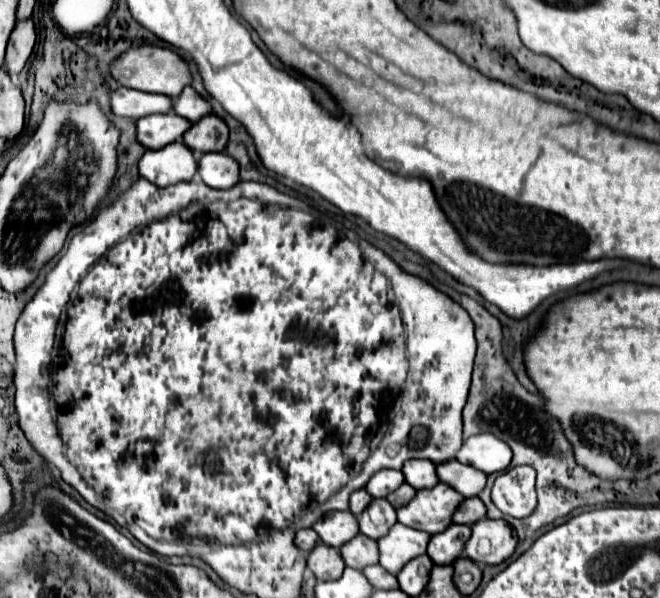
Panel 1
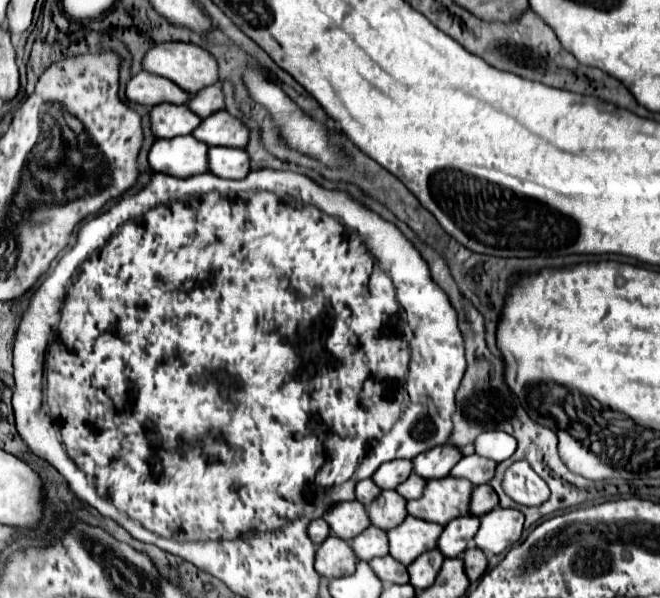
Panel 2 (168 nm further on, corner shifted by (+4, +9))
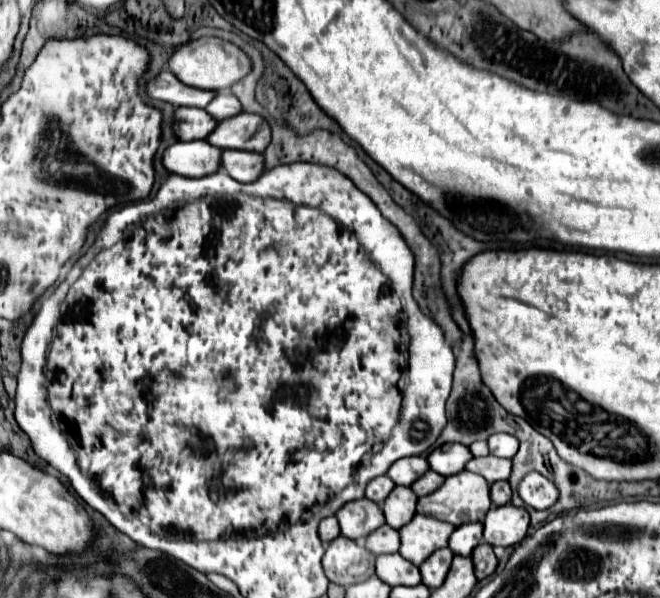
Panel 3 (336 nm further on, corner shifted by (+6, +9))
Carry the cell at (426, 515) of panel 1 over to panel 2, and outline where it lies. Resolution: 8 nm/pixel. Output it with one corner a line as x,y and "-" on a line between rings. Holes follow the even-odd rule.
441,477
431,479
425,487
425,493
417,501
407,503
407,511
413,517
447,525
449,521
469,515
469,503
473,493
473,483
459,477

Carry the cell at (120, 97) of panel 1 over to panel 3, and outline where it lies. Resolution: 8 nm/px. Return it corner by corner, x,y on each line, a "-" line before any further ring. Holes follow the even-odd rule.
161,71
157,77
147,81
147,95
151,99
159,99
159,101
171,103
175,107
183,105
183,107
205,109
215,93
187,87
171,71

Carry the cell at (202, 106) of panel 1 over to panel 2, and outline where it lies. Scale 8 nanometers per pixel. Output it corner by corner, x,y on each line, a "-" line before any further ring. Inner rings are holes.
211,85
211,87
205,87
203,91
195,93
191,97
191,101
187,103
191,107
191,111
195,111
201,119
225,109
225,95
223,95
223,89
221,85

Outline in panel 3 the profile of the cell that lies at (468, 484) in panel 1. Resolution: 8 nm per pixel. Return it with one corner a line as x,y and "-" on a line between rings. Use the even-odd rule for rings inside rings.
493,455
487,457
473,457
467,465
467,471
473,471
481,477
485,477
487,483
495,483
495,481
503,481
509,477
511,473
511,461
509,459
499,459

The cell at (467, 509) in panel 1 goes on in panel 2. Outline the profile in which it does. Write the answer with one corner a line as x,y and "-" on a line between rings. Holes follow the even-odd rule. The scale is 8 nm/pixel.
479,485
473,491
473,499
471,499
471,513
473,515
485,515
491,509
495,509
499,505
499,497
493,491
491,485

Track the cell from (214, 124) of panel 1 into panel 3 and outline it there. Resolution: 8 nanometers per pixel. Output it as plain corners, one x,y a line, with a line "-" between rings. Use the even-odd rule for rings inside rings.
239,113
235,117
219,121
205,141
219,149
243,149
263,153
271,141
271,129
263,117

